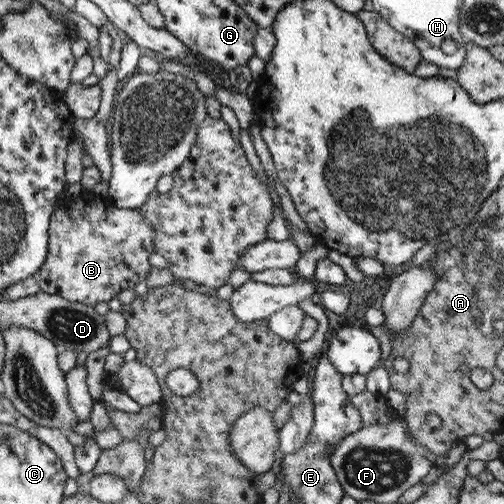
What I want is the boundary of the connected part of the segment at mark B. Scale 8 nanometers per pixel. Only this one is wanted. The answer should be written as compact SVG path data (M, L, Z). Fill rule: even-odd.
M74 200L69 206L57 204L48 223L47 254L37 270L41 292L93 306L97 302L107 303L125 288L133 289L137 282L145 282L151 267L148 258L153 252L151 239L155 232L152 226L143 220L139 210L119 208L111 204L103 206L101 202L93 202L93 200Z

